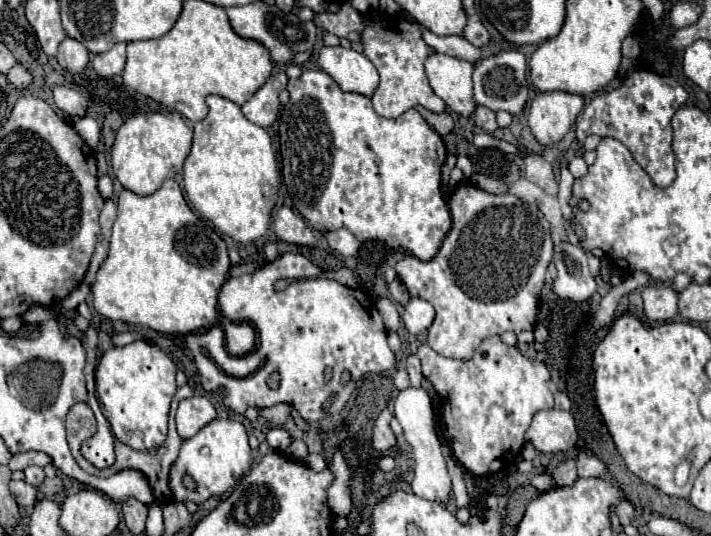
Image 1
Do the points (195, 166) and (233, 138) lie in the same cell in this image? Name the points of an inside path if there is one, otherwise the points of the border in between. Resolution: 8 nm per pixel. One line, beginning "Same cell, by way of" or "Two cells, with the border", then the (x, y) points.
Same cell, by way of (224, 163)

